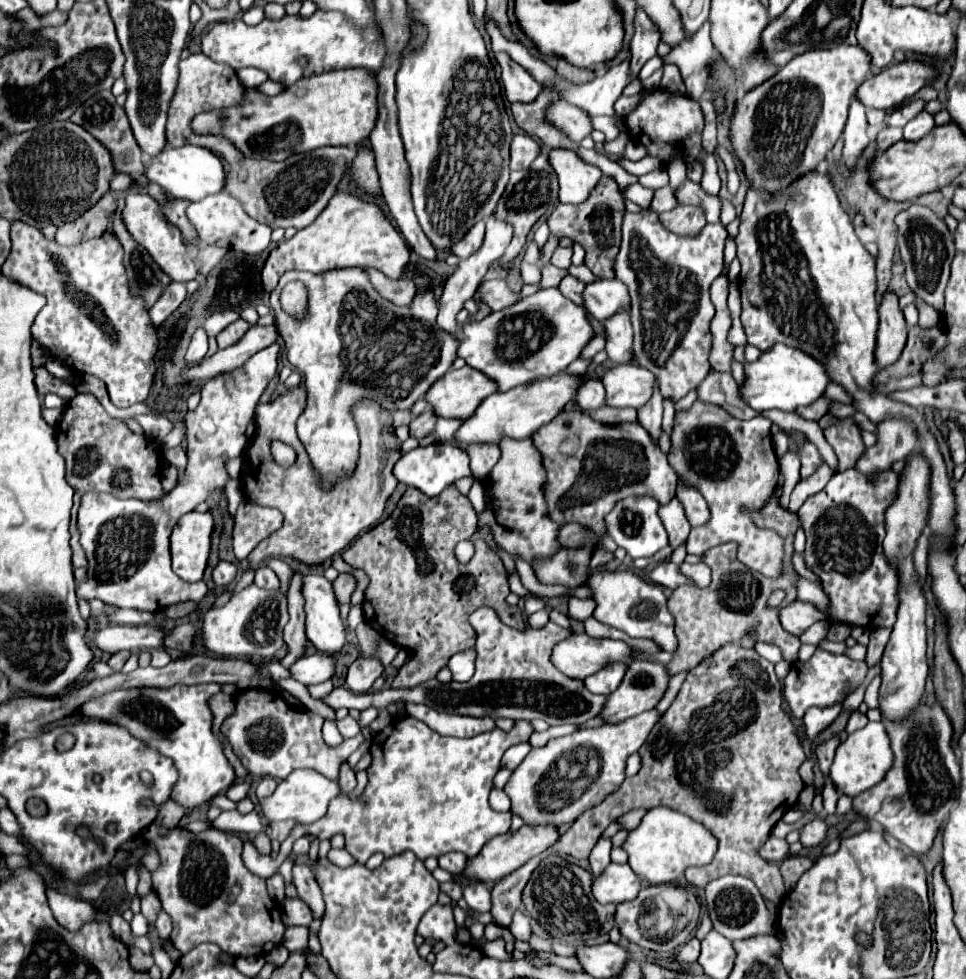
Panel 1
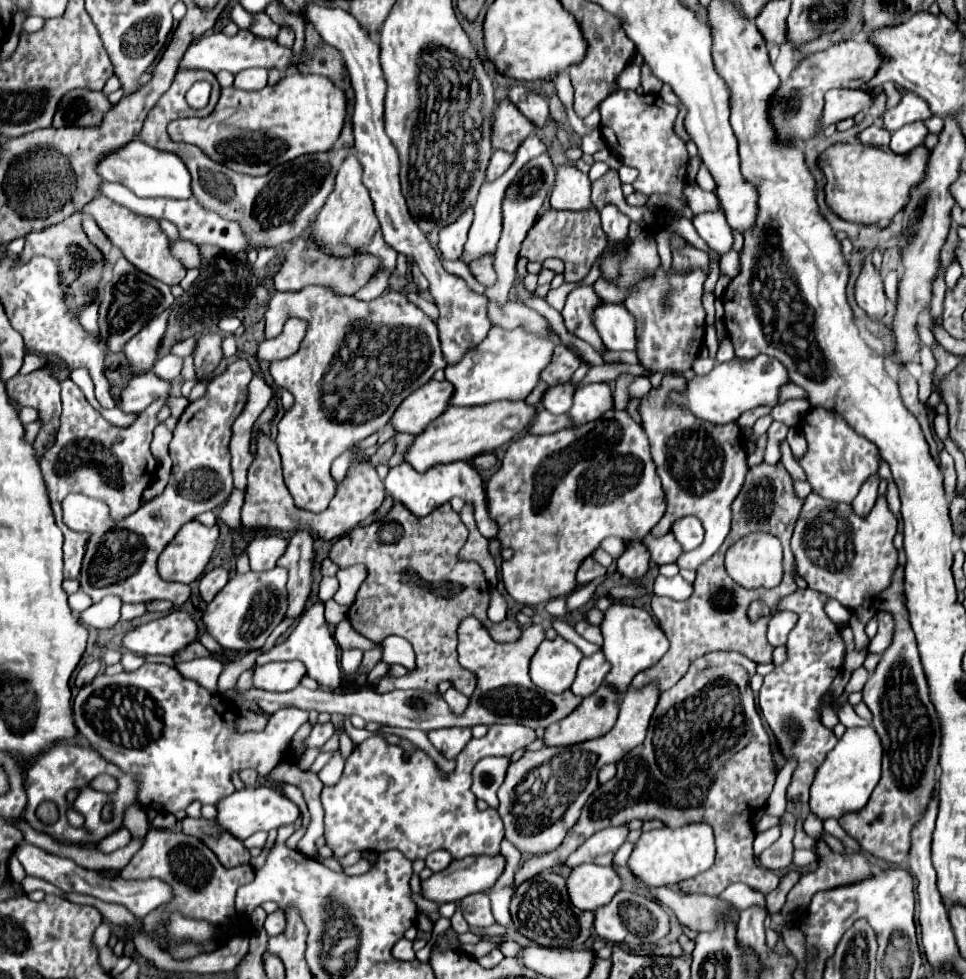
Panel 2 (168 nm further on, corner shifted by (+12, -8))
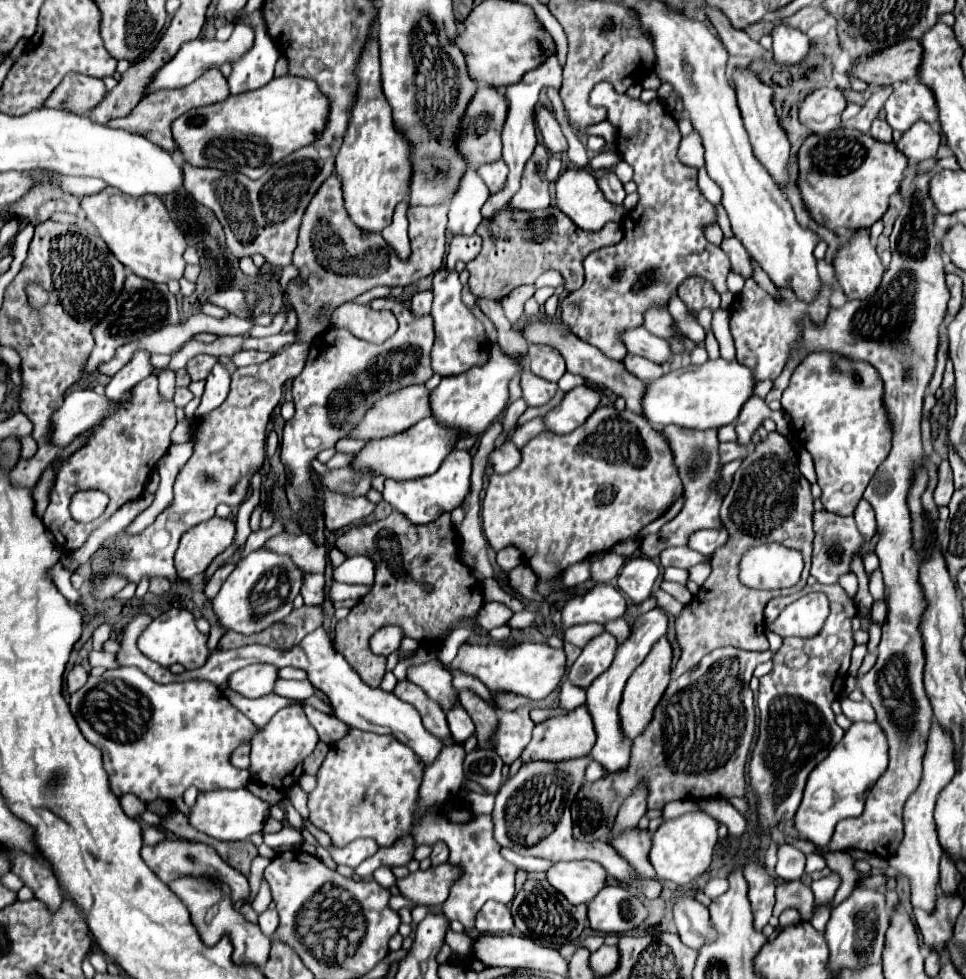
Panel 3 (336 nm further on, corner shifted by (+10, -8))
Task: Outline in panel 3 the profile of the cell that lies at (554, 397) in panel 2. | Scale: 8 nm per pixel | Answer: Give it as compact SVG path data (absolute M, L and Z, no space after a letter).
M528 368L522 372L520 378L520 388L522 388L522 398L528 406L542 406L546 404L558 390L554 382L540 380L540 376L528 372Z

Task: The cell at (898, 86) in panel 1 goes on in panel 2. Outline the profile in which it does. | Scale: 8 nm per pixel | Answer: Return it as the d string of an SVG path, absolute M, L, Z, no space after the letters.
M838 88L830 90L826 94L826 104L824 104L824 122L826 124L836 124L840 120L856 116L860 110L870 108L874 102L876 94L870 88L860 88L860 90L848 90L848 88Z

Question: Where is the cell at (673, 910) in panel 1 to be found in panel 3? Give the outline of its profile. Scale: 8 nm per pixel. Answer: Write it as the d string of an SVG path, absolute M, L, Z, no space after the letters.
M604 886L602 892L588 902L588 922L594 932L622 934L636 928L646 914L648 910L642 900L622 886Z

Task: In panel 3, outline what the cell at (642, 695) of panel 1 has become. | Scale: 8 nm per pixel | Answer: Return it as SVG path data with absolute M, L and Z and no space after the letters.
M580 706L580 708L572 710L572 712L558 714L554 718L548 718L548 720L536 724L532 740L530 740L528 748L524 748L524 752L520 754L520 760L522 762L532 762L532 760L544 760L544 762L574 760L574 758L588 756L594 742L596 742L596 732L594 732L592 718L590 718L586 706Z

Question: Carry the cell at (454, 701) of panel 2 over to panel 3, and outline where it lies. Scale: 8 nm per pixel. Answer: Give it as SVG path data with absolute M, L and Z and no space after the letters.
M462 706L450 710L446 718L448 718L448 724L450 724L452 736L454 736L458 742L466 742L466 740L474 734L474 724L472 724L468 712L466 712Z

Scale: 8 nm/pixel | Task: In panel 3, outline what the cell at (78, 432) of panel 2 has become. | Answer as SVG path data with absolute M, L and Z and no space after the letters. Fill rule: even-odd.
M148 376L140 384L130 390L130 398L126 404L110 418L104 420L104 424L94 432L94 436L86 442L84 448L74 452L56 472L56 482L50 492L50 504L42 516L42 522L46 528L54 534L58 546L64 550L78 550L90 532L98 528L100 522L110 518L120 506L126 502L138 498L146 486L146 480L150 472L154 470L156 462L168 452L170 446L170 432L176 426L176 416L174 416L174 402L162 402L158 394L158 378ZM80 490L102 490L110 502L108 502L108 512L102 514L102 518L96 518L94 522L80 524L72 520L68 506L70 498L80 492Z

